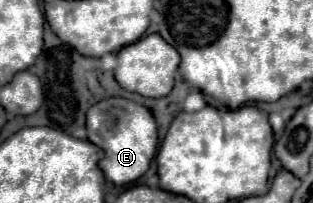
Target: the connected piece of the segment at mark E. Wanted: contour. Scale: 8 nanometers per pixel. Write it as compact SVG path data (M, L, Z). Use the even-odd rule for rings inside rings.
M105 99L95 103L87 111L87 135L89 141L93 141L105 151L105 157L99 167L105 177L115 185L127 185L139 179L149 169L149 163L155 157L159 145L157 123L151 111L127 99Z

